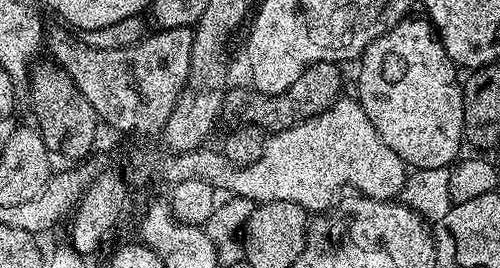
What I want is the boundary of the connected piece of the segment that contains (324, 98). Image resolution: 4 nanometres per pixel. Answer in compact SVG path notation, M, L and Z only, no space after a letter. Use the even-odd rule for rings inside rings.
M319 62L313 66L307 66L294 80L294 84L281 94L262 94L255 88L248 90L229 89L224 95L223 113L233 118L233 123L247 124L249 126L259 126L265 132L275 132L285 130L294 124L304 122L308 118L318 116L326 112L341 97L340 90L340 70L341 67L335 62Z

